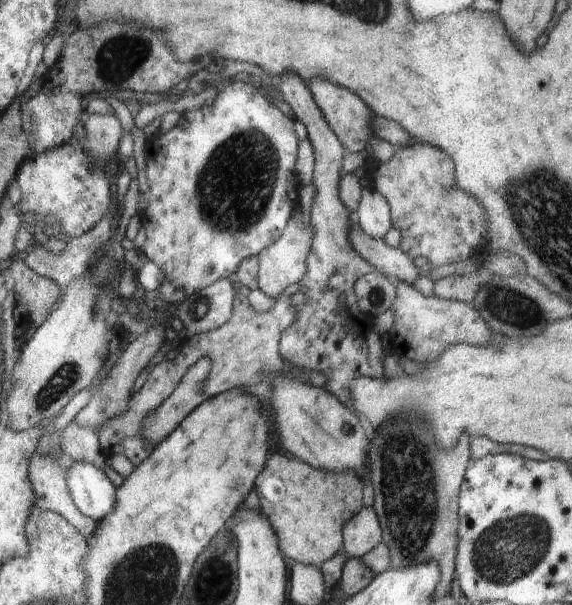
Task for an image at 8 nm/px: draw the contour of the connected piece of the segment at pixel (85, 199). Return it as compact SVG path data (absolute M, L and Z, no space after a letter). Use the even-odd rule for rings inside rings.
M76 142L61 144L51 150L40 154L31 154L20 167L18 167L16 180L22 191L22 199L16 208L22 216L32 212L34 220L27 225L32 232L32 242L52 255L62 255L66 251L69 240L81 237L96 226L98 221L112 209L110 205L111 190L105 177L104 168L96 164L92 157ZM50 175L54 177L66 177L66 181L58 187L50 181ZM46 215L56 215L62 227L62 239L60 237L48 237L44 233L44 219Z

